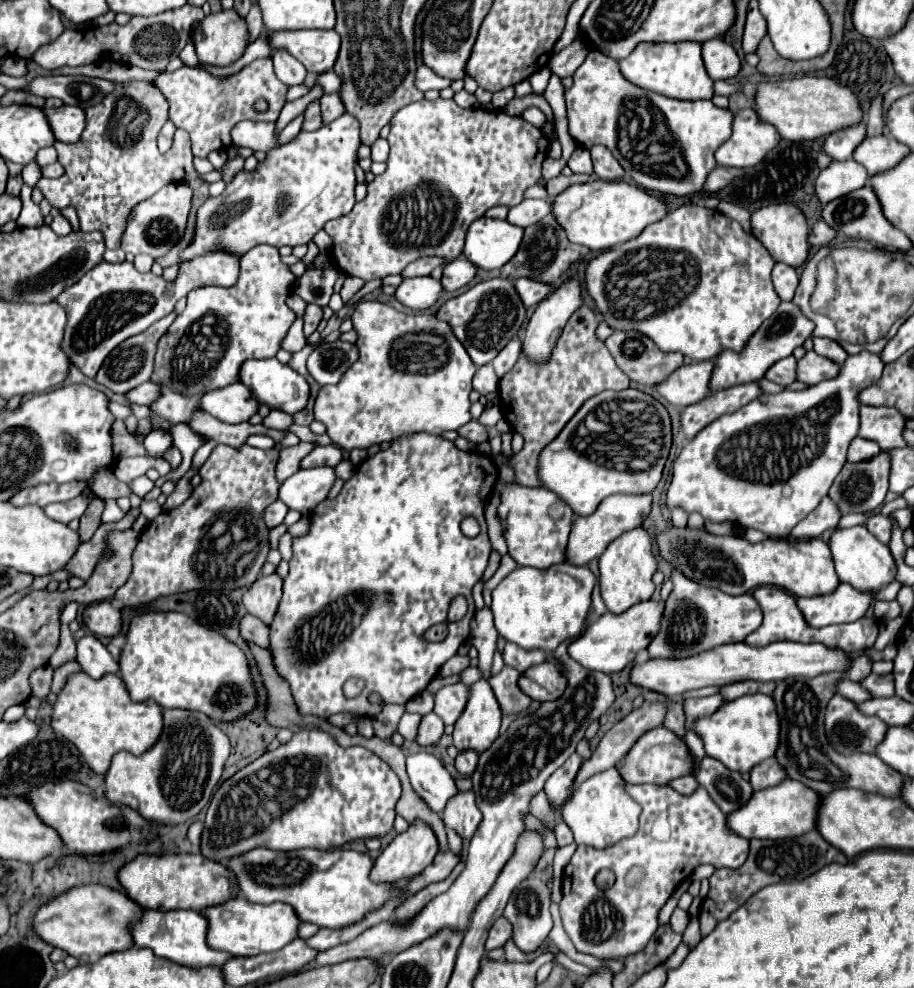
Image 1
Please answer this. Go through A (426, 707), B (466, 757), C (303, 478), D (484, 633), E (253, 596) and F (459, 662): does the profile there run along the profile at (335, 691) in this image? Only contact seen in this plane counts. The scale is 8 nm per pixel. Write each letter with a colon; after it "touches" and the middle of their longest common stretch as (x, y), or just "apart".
A: touches (415, 696)
B: apart
C: touches (316, 506)
D: touches (470, 624)
E: touches (278, 604)
F: touches (445, 662)

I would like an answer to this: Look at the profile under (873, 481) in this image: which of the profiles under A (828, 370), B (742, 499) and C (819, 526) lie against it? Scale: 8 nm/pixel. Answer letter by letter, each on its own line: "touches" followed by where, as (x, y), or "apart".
A: apart
B: touches (835, 478)
C: touches (835, 504)

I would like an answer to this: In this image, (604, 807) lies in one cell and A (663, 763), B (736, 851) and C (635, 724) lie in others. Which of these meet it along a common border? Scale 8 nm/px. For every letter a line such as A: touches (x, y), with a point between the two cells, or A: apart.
A: touches (621, 775)
B: touches (628, 836)
C: touches (579, 787)

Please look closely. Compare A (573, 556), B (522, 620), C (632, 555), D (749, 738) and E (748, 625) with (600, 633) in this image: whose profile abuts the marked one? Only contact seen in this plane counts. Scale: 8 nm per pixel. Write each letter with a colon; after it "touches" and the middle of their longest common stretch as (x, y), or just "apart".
A: apart
B: touches (580, 634)
C: touches (629, 607)
D: apart
E: touches (658, 627)

